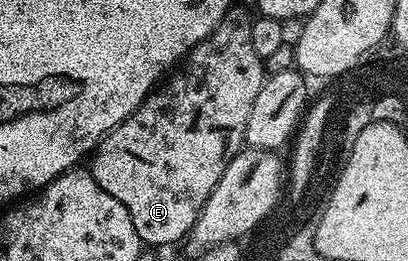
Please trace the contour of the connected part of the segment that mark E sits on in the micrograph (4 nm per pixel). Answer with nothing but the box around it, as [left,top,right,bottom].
[90,19,266,245]

